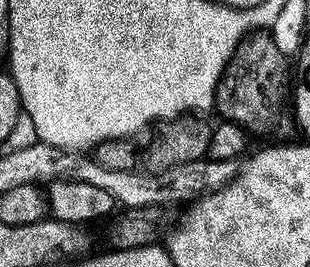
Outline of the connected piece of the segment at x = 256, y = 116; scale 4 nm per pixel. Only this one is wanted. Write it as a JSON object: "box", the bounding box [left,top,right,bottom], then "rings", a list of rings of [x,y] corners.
{"box":[215,33,290,135],"rings":[[[253,33],[240,42],[220,84],[216,87],[215,110],[220,110],[221,120],[237,123],[245,131],[256,135],[268,135],[271,131],[284,131],[290,127],[290,111],[284,108],[284,90],[289,90],[289,56],[274,45],[271,34]]]}

